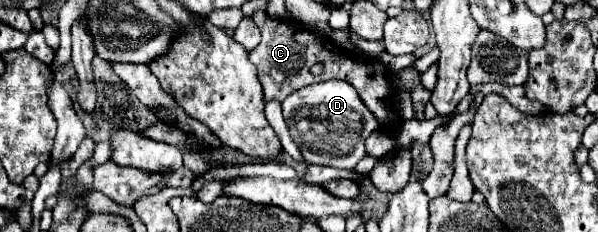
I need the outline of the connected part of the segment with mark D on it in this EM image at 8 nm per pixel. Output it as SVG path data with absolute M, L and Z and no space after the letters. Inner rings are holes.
M322 81L302 87L282 101L282 113L288 123L290 135L308 163L330 165L336 169L352 169L366 153L364 141L372 131L380 129L378 119L364 107L358 91L346 81ZM304 119L310 123L310 133L304 139Z

